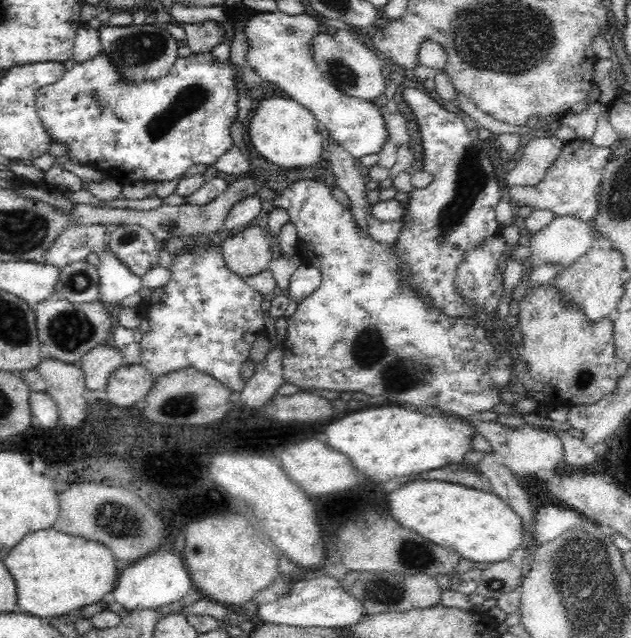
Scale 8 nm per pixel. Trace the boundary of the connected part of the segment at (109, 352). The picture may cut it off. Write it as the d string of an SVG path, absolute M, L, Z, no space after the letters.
M103 344L90 350L77 366L84 374L86 389L106 391L110 376L123 365L121 352Z

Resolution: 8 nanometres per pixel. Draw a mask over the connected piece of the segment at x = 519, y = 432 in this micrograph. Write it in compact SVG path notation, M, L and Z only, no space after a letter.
M448 414L449 416L453 416L454 419L459 418L462 422L467 422L478 434L482 434L488 442L491 444L491 448L494 449L498 456L503 458L502 463L513 475L516 476L526 476L526 478L530 478L530 476L536 476L540 470L554 470L556 468L556 464L558 464L558 460L562 458L562 443L560 437L554 433L540 431L539 429L534 429L529 425L525 427L520 427L519 429L510 429L509 427L505 427L495 423L494 421L476 421L476 420L467 420L466 417L458 417L454 414Z

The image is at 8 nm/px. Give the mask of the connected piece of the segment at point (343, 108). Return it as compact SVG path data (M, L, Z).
M226 7L226 15L230 16L231 21L235 25L236 22L241 24L244 34L246 34L249 44L248 53L245 59L248 66L263 78L268 80L271 84L278 85L278 88L284 90L286 96L299 102L305 106L314 116L315 119L326 126L330 141L334 141L340 149L345 150L352 158L362 158L368 154L379 152L385 144L388 134L385 127L384 119L380 113L382 102L372 102L358 100L352 96L342 94L330 81L326 80L324 73L320 67L316 65L314 57L312 57L312 46L314 46L314 38L320 33L318 22L306 13L296 15L288 15L284 12L260 12L252 11L249 8L243 7Z

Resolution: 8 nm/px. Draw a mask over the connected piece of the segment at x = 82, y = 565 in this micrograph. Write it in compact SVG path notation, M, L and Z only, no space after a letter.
M50 527L26 534L1 558L16 585L17 606L45 620L94 604L115 587L116 559L103 544Z

